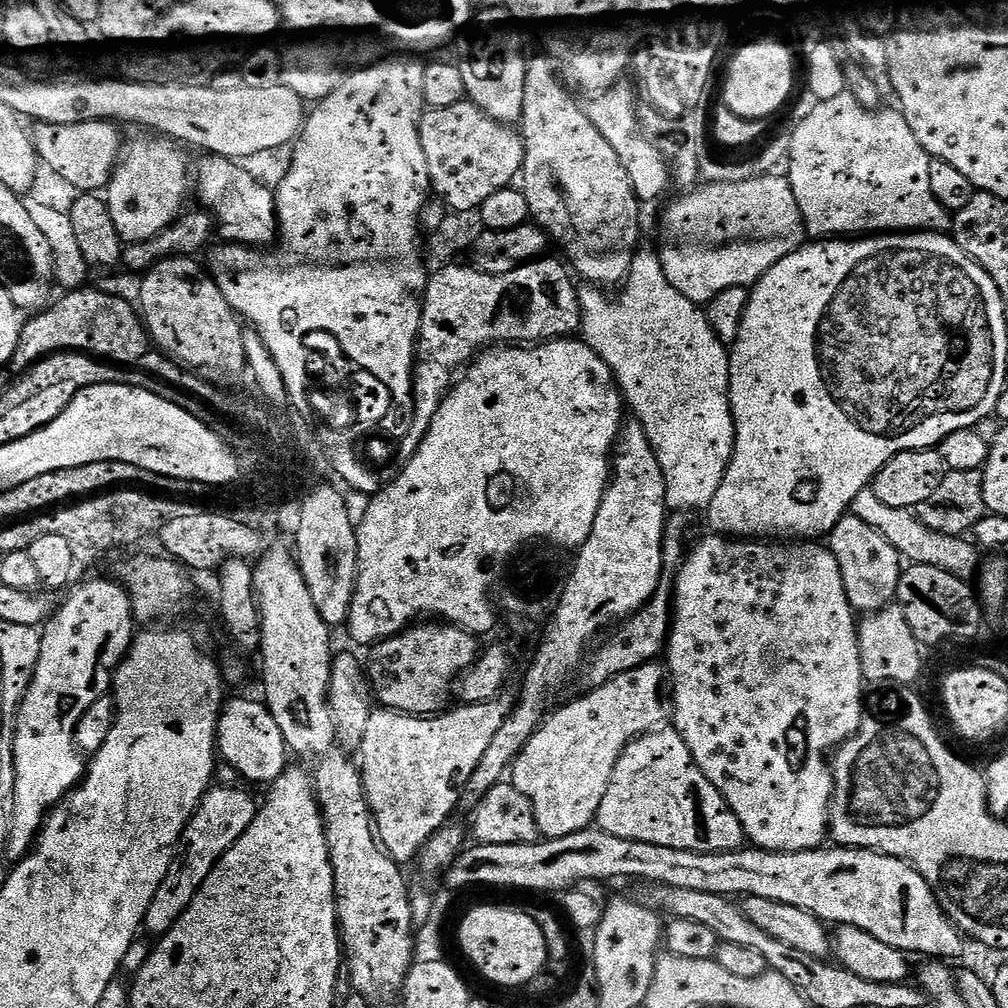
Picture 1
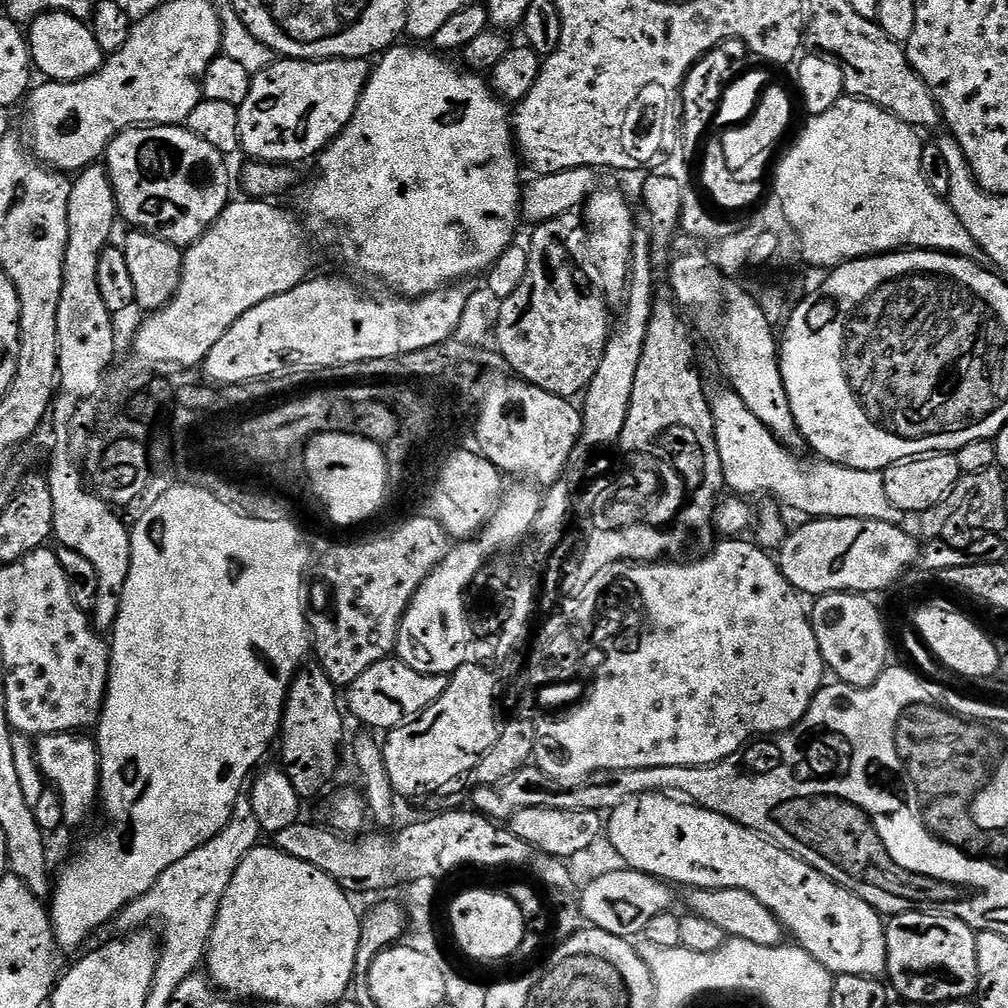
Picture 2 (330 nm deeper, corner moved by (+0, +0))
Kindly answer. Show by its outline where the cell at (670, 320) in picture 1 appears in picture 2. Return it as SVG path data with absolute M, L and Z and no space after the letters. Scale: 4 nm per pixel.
M725 390L711 397L710 418L716 423L716 445L724 467L724 483L729 489L732 488L733 493L752 498L755 492L769 492L770 495L777 496L772 498L779 501L785 509L788 507L796 512L805 512L805 517L808 518L862 518L891 524L901 523L902 514L898 506L894 506L894 502L890 502L886 494L883 471L867 472L847 468L841 464L827 462L803 464L802 461L795 460L792 457L795 455L772 437L770 430L766 430L766 426L762 426L762 422L758 422L758 418L754 418L750 410L746 410L742 398L738 398L738 394L731 390Z

